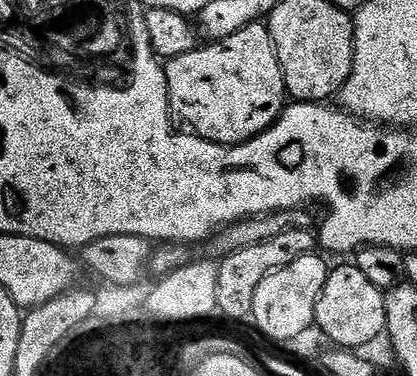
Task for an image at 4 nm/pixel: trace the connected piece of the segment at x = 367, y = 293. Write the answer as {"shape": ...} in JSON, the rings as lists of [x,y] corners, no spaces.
{"shape":[[[353,263],[330,270],[327,282],[317,299],[315,325],[335,347],[359,351],[362,345],[371,345],[384,336],[387,327],[387,299],[384,290],[373,287]]]}

